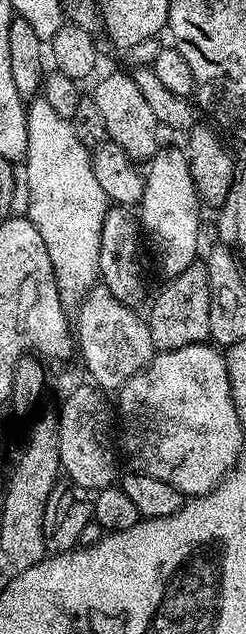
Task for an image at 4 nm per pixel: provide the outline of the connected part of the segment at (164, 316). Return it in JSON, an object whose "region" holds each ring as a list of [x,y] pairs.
{"region":[[[207,262],[192,263],[167,282],[157,293],[152,308],[146,311],[152,344],[160,353],[181,351],[184,347],[205,342],[210,336],[210,277]]]}

